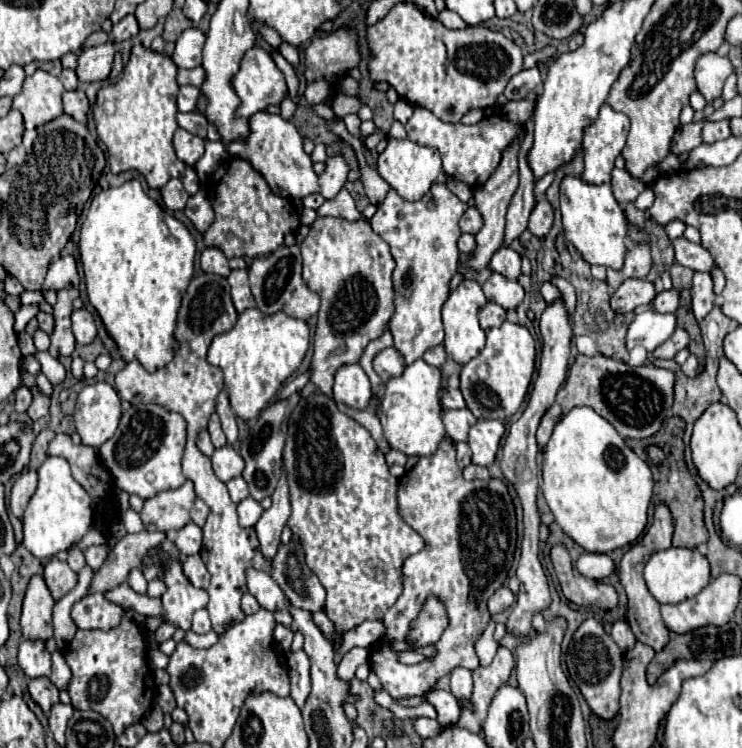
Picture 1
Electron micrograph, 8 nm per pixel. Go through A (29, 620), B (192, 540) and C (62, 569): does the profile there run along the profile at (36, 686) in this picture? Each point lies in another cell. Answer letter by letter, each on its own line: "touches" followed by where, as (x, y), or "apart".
A: apart
B: apart
C: apart

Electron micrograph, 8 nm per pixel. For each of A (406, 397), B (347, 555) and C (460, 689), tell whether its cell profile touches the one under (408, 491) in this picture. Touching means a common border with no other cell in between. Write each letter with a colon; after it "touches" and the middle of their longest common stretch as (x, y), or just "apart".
A: touches (435, 451)
B: touches (409, 555)
C: touches (462, 667)

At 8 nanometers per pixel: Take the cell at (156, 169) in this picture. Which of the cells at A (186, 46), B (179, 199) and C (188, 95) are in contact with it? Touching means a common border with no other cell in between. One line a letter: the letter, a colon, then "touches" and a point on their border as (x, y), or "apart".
A: touches (173, 60)
B: touches (166, 182)
C: touches (176, 98)

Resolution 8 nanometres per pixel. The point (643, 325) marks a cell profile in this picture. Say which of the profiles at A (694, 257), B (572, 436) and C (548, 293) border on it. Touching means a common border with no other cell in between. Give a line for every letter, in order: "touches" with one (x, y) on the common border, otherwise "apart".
A: apart
B: apart
C: apart

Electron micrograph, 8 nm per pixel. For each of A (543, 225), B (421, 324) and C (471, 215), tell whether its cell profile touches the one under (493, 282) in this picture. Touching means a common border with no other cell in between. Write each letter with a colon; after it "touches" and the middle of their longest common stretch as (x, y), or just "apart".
A: apart
B: apart
C: apart

